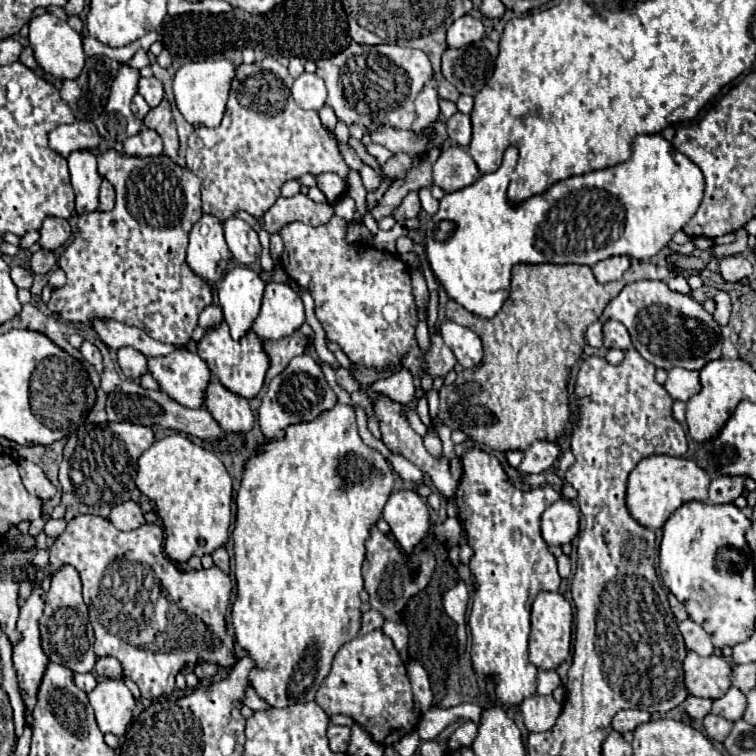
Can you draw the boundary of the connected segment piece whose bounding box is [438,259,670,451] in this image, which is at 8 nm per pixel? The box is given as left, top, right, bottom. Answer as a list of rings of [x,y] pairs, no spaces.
[[[631,259],[631,263],[624,277],[614,283],[598,283],[592,275],[592,269],[586,265],[518,263],[512,269],[510,297],[492,319],[482,319],[478,315],[472,315],[462,305],[450,299],[446,305],[446,319],[458,325],[466,325],[476,335],[480,335],[484,343],[484,359],[478,367],[464,369],[452,385],[440,389],[438,415],[442,423],[450,425],[452,429],[458,427],[464,433],[468,433],[468,437],[498,451],[514,451],[514,449],[524,451],[526,447],[530,447],[530,443],[538,439],[554,441],[556,437],[560,437],[566,421],[570,419],[570,407],[568,407],[570,401],[568,401],[568,389],[566,389],[568,375],[574,363],[582,357],[582,351],[586,347],[586,329],[594,321],[598,321],[608,301],[612,301],[628,281],[634,281],[638,277],[644,277],[644,279],[652,277],[664,282],[669,280],[670,271],[667,266],[660,267],[636,259]]]

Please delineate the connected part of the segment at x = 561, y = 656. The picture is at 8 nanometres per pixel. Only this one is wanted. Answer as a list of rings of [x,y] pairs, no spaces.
[[[538,593],[532,605],[532,633],[530,633],[530,663],[540,669],[558,669],[560,663],[570,655],[570,635],[572,635],[572,607],[560,593]]]

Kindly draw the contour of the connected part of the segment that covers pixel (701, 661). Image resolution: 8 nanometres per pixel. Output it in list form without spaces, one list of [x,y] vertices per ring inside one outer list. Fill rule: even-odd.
[[[688,651],[684,659],[686,691],[696,697],[718,699],[730,689],[730,671],[732,667],[724,661],[724,657],[700,657],[694,651]]]

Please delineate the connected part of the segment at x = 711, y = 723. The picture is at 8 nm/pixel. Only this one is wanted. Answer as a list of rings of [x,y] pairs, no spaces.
[[[712,713],[704,717],[704,729],[706,729],[708,737],[716,739],[720,743],[728,737],[728,733],[732,731],[732,725],[734,725],[732,721],[728,721],[724,717],[718,717],[718,715],[712,715]]]

